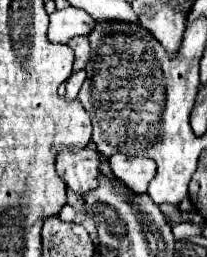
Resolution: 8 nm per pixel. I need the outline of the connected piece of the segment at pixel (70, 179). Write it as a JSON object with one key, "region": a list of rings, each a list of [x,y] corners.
{"region":[[[84,147],[78,153],[62,151],[56,159],[56,173],[66,183],[66,187],[78,195],[78,201],[82,203],[82,197],[98,187],[98,153],[92,147]]]}

